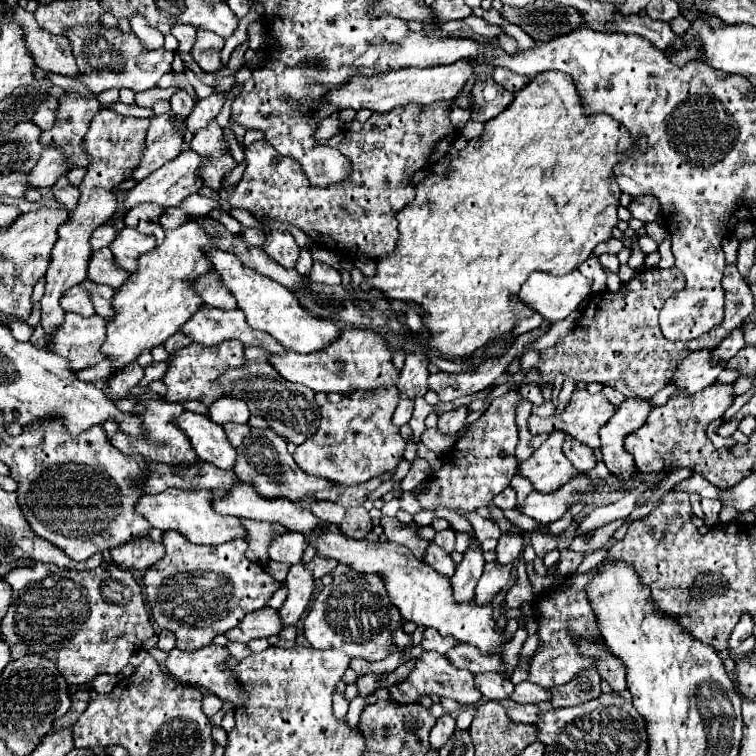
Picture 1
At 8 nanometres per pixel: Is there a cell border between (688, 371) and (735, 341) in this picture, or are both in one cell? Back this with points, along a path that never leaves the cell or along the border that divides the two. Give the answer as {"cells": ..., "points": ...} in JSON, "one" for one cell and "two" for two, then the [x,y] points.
{"cells":"two","points":[[714,349],[714,361],[728,361]]}

